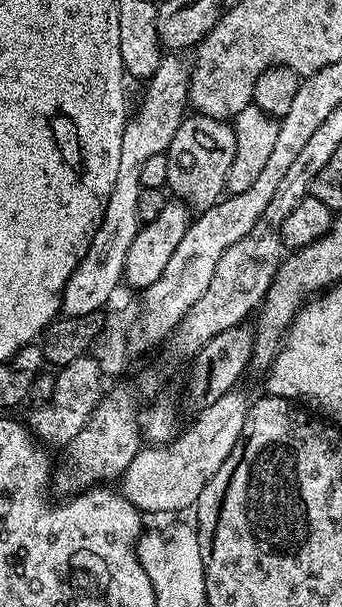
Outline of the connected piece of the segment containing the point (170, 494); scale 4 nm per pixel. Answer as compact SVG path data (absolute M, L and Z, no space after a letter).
M238 389L230 390L221 400L202 407L198 411L199 419L170 442L161 445L146 445L133 456L133 464L125 468L121 476L121 493L129 504L133 504L144 515L175 514L178 510L190 511L201 496L201 488L229 460L233 444L241 436L249 398L239 394Z

